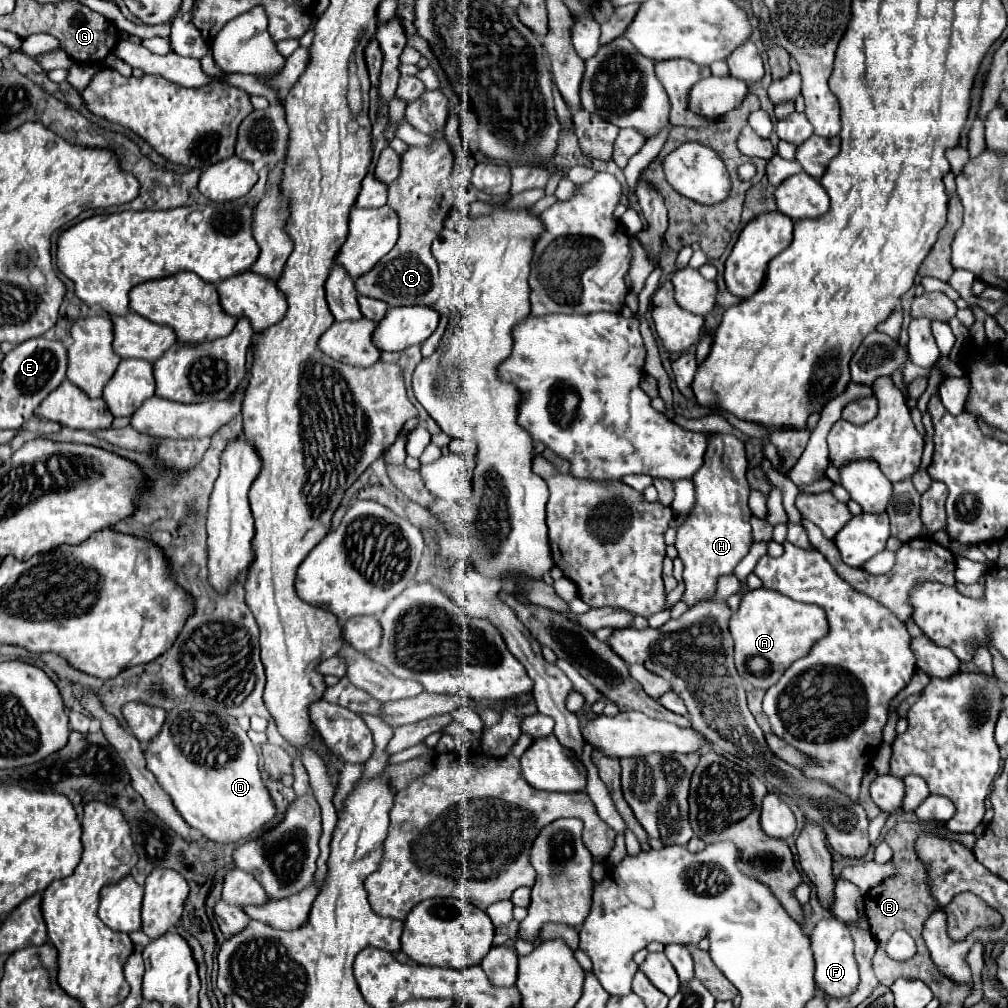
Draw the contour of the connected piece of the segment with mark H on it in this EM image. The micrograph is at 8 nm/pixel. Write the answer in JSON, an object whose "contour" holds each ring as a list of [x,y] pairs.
{"contour":[[[711,434],[705,452],[705,462],[693,476],[695,506],[687,514],[685,522],[677,528],[675,538],[675,548],[685,564],[683,580],[687,590],[681,600],[689,606],[711,598],[717,588],[717,578],[721,574],[731,574],[753,544],[749,524],[751,510],[747,506],[749,484],[745,472],[745,444],[741,440],[733,440],[729,444],[727,440],[723,440],[721,434]]]}

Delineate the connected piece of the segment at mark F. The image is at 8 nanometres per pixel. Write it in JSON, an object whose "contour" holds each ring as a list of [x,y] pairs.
{"contour":[[[837,918],[821,920],[809,934],[811,950],[815,956],[815,984],[831,998],[843,998],[855,992],[859,984],[857,962],[853,958],[853,938],[845,926],[845,922]]]}

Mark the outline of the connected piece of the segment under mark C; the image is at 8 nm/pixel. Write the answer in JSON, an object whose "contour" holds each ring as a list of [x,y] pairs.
{"contour":[[[437,130],[435,134],[431,134],[433,142],[427,146],[409,146],[403,154],[401,154],[401,172],[395,178],[395,182],[389,184],[389,194],[387,194],[387,206],[397,214],[399,218],[399,240],[395,244],[395,248],[383,258],[379,260],[363,278],[359,278],[355,282],[357,292],[361,292],[363,296],[369,298],[377,298],[387,302],[389,306],[431,306],[439,300],[439,272],[437,272],[437,262],[431,254],[431,242],[433,238],[439,234],[439,230],[443,228],[443,220],[445,220],[445,212],[443,212],[443,196],[449,190],[449,174],[453,170],[453,152],[445,140],[445,132]]]}

